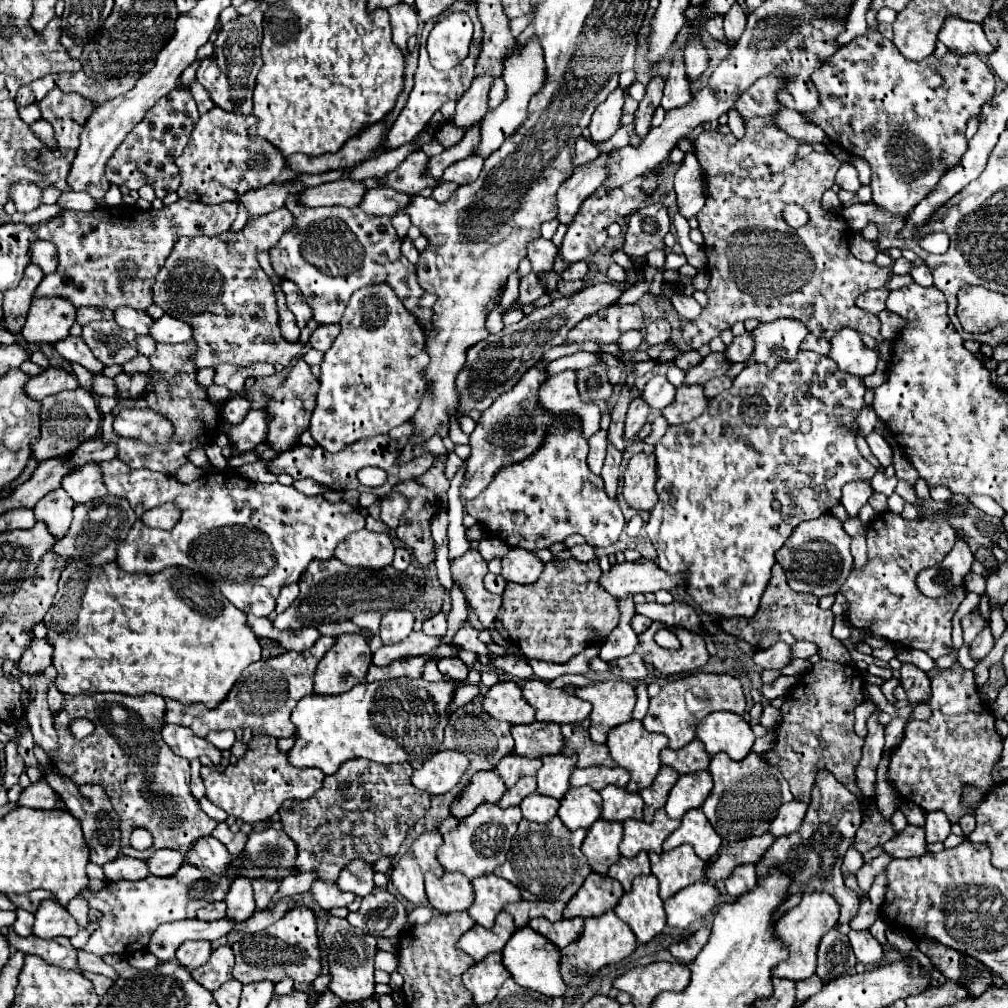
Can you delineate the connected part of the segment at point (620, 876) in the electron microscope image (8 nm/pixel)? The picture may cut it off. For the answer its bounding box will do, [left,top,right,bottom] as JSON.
[608,857,646,891]

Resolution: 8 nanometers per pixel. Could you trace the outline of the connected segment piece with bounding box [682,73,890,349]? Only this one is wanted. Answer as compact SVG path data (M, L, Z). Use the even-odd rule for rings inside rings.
M770 73L768 77L758 79L752 89L744 91L736 101L736 111L744 119L746 133L742 139L736 139L732 133L716 133L716 131L702 131L696 141L696 159L706 173L708 183L708 197L704 209L698 213L700 231L704 235L704 251L708 259L708 273L710 285L706 289L708 305L702 309L698 319L686 323L682 327L682 337L688 347L700 349L712 337L720 335L724 329L730 329L736 321L758 319L760 323L770 323L778 317L792 317L800 319L808 325L810 333L816 337L832 339L840 329L852 327L860 333L870 337L880 335L880 319L856 305L858 295L868 289L884 287L890 279L888 267L878 267L874 261L864 263L850 253L850 235L842 215L830 213L822 207L822 193L834 185L836 171L840 161L832 153L810 153L804 159L798 159L798 139L790 137L776 125L776 113L782 109L776 91L784 87L784 81L790 83L790 77ZM796 203L808 215L808 223L792 229L782 211L786 205Z

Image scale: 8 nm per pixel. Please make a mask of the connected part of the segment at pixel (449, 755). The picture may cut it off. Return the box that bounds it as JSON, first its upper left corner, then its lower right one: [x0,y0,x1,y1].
[412,751,468,795]

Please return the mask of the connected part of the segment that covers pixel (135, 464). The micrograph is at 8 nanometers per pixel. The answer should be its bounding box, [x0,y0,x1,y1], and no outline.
[118,341,224,475]

